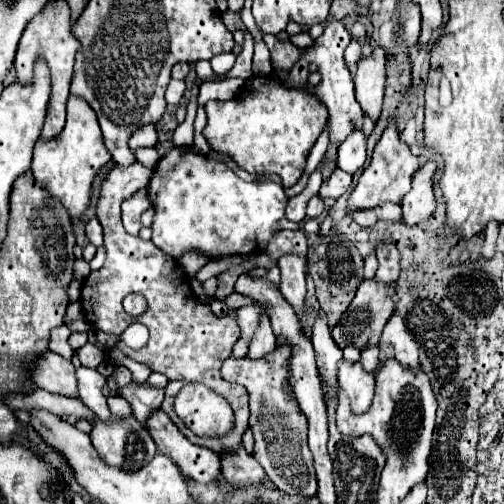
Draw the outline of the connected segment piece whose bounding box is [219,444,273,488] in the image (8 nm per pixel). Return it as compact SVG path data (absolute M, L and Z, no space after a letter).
M241 444L241 450L237 450L237 454L219 454L221 458L221 474L227 482L235 484L235 486L243 486L243 484L261 484L261 486L271 486L271 482L265 482L267 476L265 476L265 470L259 466L259 462L249 456Z

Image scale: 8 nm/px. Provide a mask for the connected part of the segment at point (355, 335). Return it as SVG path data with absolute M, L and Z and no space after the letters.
M375 278L371 280L363 280L357 288L357 294L353 298L353 302L349 304L347 312L341 316L341 322L333 328L333 338L335 342L345 348L347 344L353 344L355 348L367 348L367 346L375 346L381 338L381 332L387 324L387 320L391 318L393 310L395 310L395 302L391 300L391 296L395 294L395 284L383 284Z

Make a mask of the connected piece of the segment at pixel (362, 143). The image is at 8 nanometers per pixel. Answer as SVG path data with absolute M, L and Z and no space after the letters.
M361 130L349 134L345 142L339 146L339 160L337 166L349 174L355 174L365 164L365 150L367 150L367 138Z

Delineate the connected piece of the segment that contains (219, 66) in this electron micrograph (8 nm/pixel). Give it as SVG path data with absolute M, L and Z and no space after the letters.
M233 52L215 56L215 58L211 60L211 68L213 68L215 76L219 76L219 78L223 78L223 76L233 68L233 64L235 64L235 54L233 54Z

